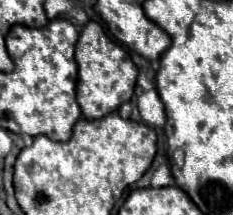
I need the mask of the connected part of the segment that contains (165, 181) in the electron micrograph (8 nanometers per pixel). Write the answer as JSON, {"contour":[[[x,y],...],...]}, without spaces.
{"contour":[[[163,163],[159,165],[159,169],[153,173],[151,177],[151,187],[169,187],[173,185],[173,177],[171,177],[171,171],[169,171],[169,163]]]}

